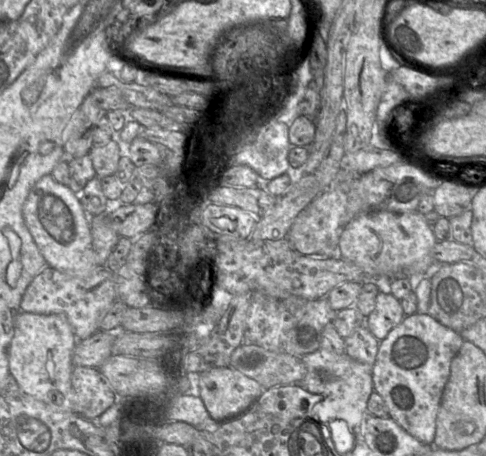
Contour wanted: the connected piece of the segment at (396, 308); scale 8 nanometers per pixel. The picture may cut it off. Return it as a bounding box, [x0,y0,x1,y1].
[364,288,405,341]

